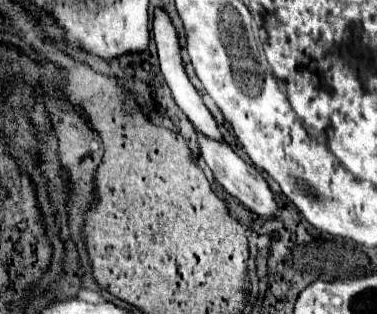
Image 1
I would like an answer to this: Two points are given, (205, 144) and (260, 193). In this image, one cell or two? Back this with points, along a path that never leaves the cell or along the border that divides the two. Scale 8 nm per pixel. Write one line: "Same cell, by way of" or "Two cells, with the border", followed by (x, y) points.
Same cell, by way of (260, 192)

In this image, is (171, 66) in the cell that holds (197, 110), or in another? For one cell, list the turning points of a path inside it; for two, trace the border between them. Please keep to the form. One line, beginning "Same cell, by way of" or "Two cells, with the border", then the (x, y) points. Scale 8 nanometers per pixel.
Same cell, by way of (182, 89)

